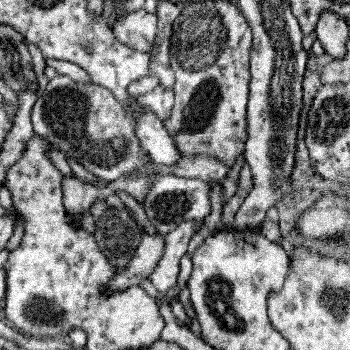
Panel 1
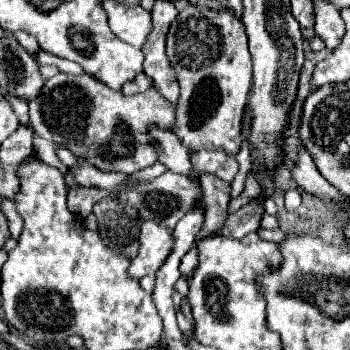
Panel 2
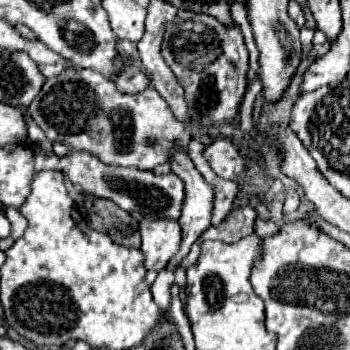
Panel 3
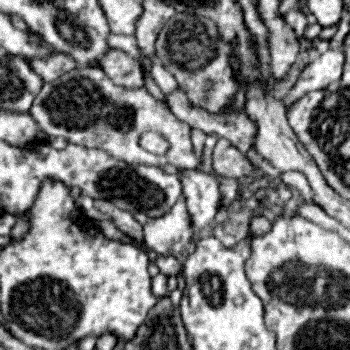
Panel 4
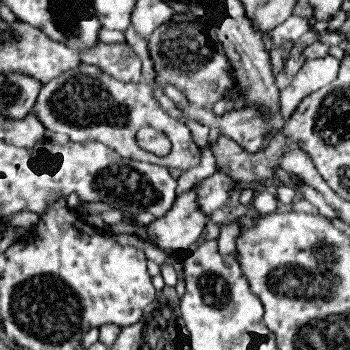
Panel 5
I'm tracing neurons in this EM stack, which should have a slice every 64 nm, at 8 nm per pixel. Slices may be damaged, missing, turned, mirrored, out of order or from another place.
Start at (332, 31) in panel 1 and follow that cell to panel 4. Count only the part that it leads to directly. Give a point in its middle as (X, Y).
(323, 1)

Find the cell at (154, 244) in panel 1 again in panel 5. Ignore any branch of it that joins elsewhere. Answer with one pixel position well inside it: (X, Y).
(179, 230)

